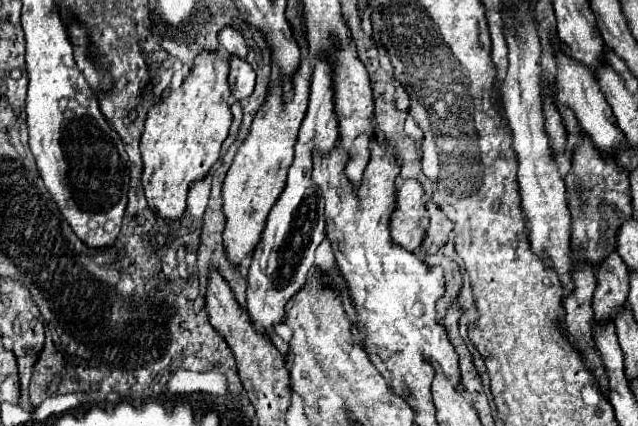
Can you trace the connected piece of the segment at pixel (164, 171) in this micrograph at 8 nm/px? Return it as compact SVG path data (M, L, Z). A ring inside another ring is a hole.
M218 52L200 54L194 60L192 74L182 82L182 86L148 110L146 128L140 140L144 162L142 184L148 208L158 218L178 222L184 216L190 186L206 178L212 166L220 160L220 148L228 138L230 122L228 58Z

